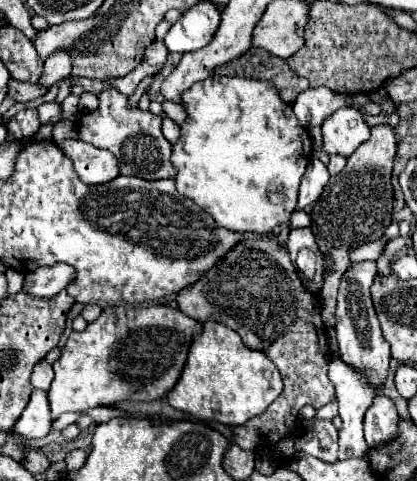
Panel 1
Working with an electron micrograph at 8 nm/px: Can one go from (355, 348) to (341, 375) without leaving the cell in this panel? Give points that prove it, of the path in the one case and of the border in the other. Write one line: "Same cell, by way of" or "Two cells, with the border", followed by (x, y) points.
Two cells, with the border (339, 357), (344, 365), (352, 366), (352, 369), (360, 373), (368, 382), (368, 385), (372, 386), (372, 389), (377, 389), (381, 392)

